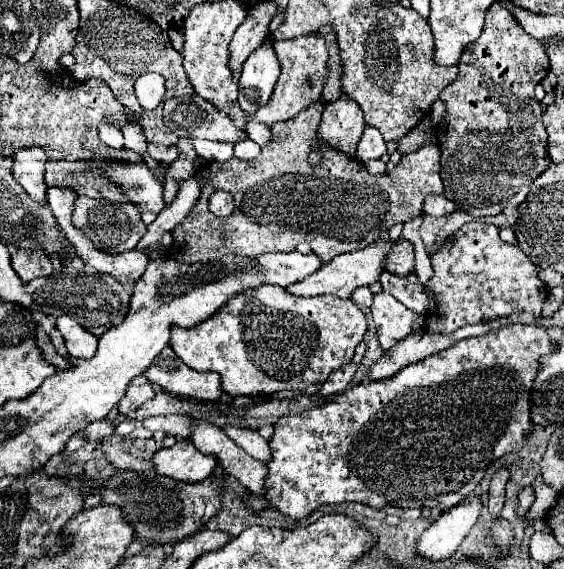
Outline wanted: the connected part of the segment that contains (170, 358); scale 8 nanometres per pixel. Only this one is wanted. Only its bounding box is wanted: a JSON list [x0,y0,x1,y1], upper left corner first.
[144,347,224,403]

